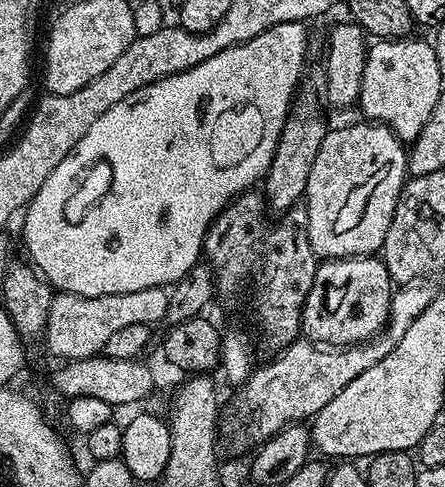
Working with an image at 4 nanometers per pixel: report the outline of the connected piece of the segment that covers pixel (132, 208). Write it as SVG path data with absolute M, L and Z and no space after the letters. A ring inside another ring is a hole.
M291 21L290 23L278 23L274 27L270 27L270 31L262 31L262 35L254 35L254 39L246 39L246 43L241 45L235 45L230 47L226 51L218 51L218 55L210 55L210 59L206 59L206 63L198 63L198 67L190 67L186 71L181 73L175 73L169 77L163 77L158 79L154 83L150 83L146 87L142 87L138 91L134 91L130 95L126 95L126 99L122 99L122 103L114 103L114 107L110 107L110 111L106 111L101 117L90 126L90 131L86 131L86 135L82 135L82 139L78 139L78 147L74 147L74 151L70 151L70 155L66 155L66 159L62 159L62 163L58 163L58 167L54 167L54 171L50 171L50 175L46 175L46 183L42 183L42 187L34 195L34 199L30 204L23 210L22 218L24 217L24 249L28 254L26 254L27 260L31 264L35 265L36 270L40 273L42 277L48 280L49 285L52 286L53 290L59 291L61 293L73 293L79 297L97 297L98 295L122 295L126 291L146 291L146 287L158 287L159 289L165 287L171 287L176 284L177 281L181 281L186 274L191 271L191 269L198 264L201 260L200 248L204 245L204 236L208 233L208 228L212 225L212 220L215 222L220 216L220 212L224 210L229 203L231 203L235 197L239 197L241 193L251 190L252 185L261 180L264 174L267 173L270 163L272 162L272 156L274 155L274 147L278 143L280 138L280 132L284 126L284 121L288 117L288 111L292 108L294 104L294 98L297 96L298 88L296 89L296 84L300 81L300 76L304 73L304 60L308 57L308 28L309 26L303 21ZM99 161L105 161L106 164L112 168L112 182L108 185L108 194L101 199L97 205L92 205L84 213L84 218L81 221L68 221L68 217L64 214L64 208L68 205L68 200L76 193L76 184L80 181L80 176L87 171L91 165L96 165Z

